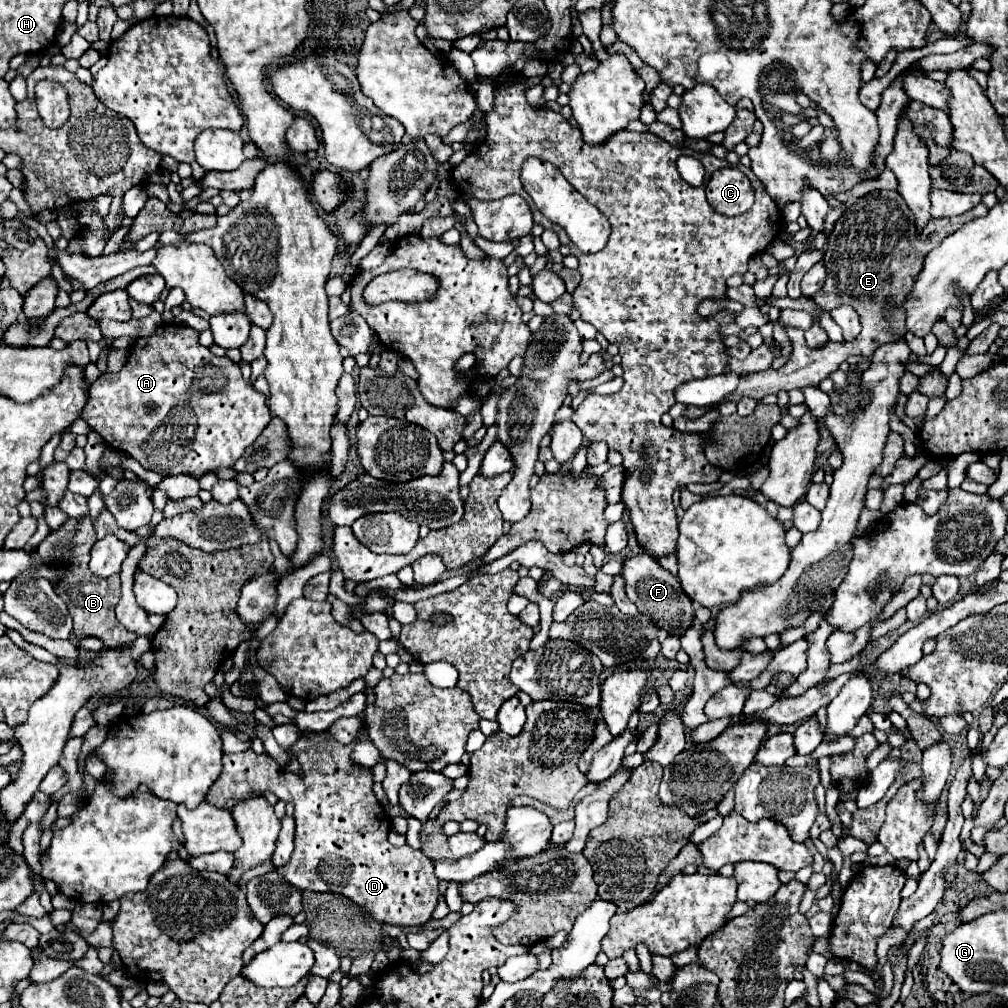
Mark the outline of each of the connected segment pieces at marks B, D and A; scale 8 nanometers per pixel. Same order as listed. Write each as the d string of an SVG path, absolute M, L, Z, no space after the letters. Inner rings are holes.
M85 516L79 522L77 534L73 536L73 562L69 564L69 578L65 578L65 586L61 586L61 590L55 590L61 600L67 604L69 614L73 618L73 632L83 638L83 636L97 636L99 640L103 640L105 646L109 648L129 648L135 640L137 634L129 632L127 628L123 628L115 615L115 604L119 602L119 576L111 576L111 578L97 578L91 574L87 562L89 562L89 550L95 544L95 528L91 524L91 520Z
M363 726L357 734L357 738L351 744L341 744L337 742L329 730L325 732L305 732L301 738L287 748L287 754L295 756L301 772L289 772L285 770L275 758L269 754L255 754L253 750L245 750L239 754L225 754L223 756L223 770L219 778L213 782L209 788L205 800L217 808L233 810L237 804L245 802L251 796L261 796L265 792L273 792L279 800L285 804L293 802L295 806L295 850L289 858L287 864L279 866L277 872L291 882L299 890L313 890L313 892L333 892L341 894L361 908L367 910L367 914L381 922L381 924L391 924L391 926L419 926L425 924L439 900L439 888L437 888L437 878L431 868L431 860L419 852L413 850L411 846L401 846L395 848L389 844L387 834L391 826L391 818L385 814L381 804L377 802L373 794L373 768L371 766L361 766L357 764L351 754L353 746L359 740L369 738L367 726Z
M161 324L149 338L137 338L125 366L111 374L99 376L91 388L81 418L105 440L109 448L123 450L133 456L143 468L161 476L191 474L201 478L217 468L231 468L243 454L243 450L255 442L263 428L271 420L267 400L249 382L243 380L241 370L227 356L219 358L209 348L199 344L199 332L189 326ZM147 406L153 406L149 412Z

